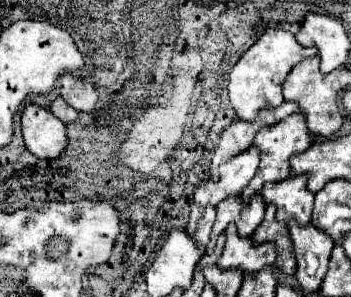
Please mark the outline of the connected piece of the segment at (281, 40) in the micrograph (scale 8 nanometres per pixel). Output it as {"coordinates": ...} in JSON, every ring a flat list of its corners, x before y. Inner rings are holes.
{"coordinates":[[267,28,261,38,239,58,239,62,233,66,231,76,229,76,229,100,233,104,235,114,241,120,255,120,259,110,267,104,279,106,283,102,281,94,281,82,285,82,287,74,293,70,295,64,301,60,315,56,317,48,303,48,295,36,287,30,281,28]]}

